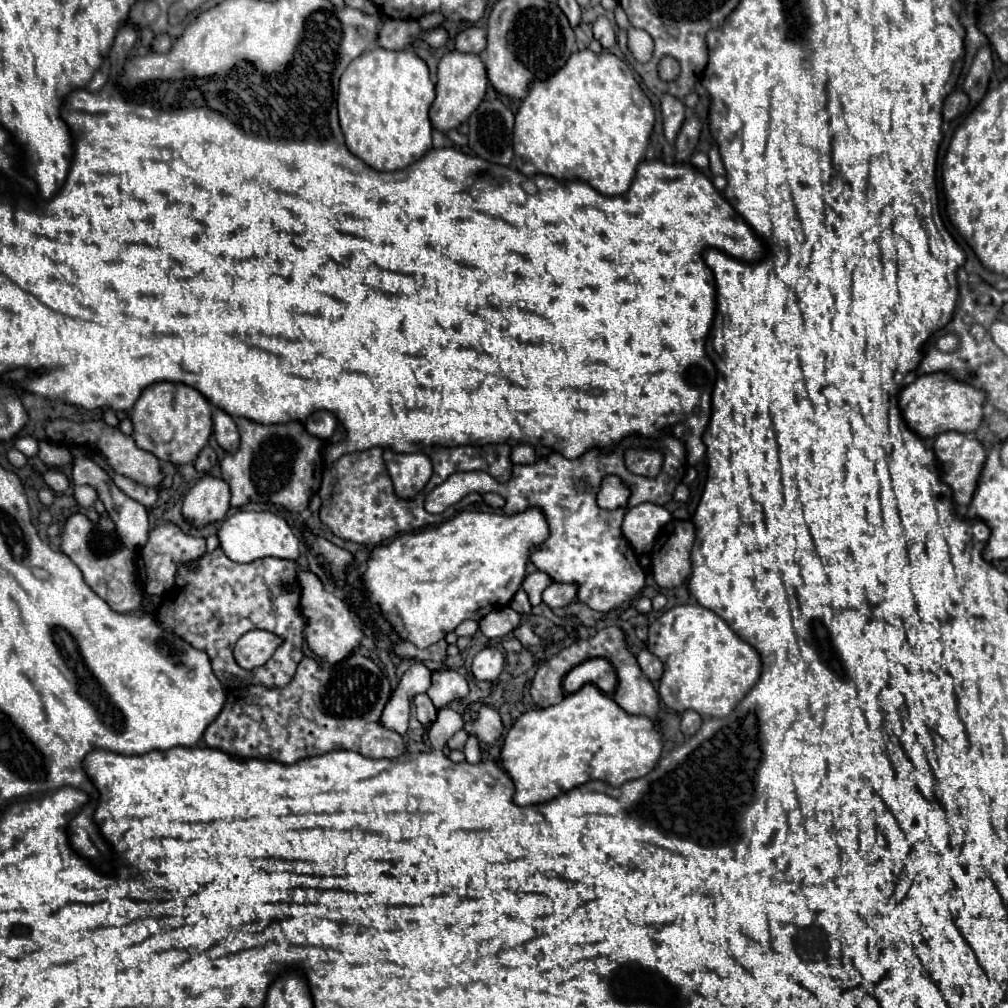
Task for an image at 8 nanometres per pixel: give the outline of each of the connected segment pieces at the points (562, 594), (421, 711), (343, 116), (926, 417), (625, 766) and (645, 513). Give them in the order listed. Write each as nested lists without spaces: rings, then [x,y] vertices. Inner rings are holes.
[[[553,582],[545,592],[543,592],[543,602],[549,608],[565,608],[577,598],[577,584],[561,584]]]
[[[417,694],[417,696],[413,698],[413,702],[415,702],[415,708],[417,708],[417,718],[419,718],[419,722],[421,722],[423,726],[431,726],[431,724],[435,722],[435,718],[437,718],[437,708],[435,708],[433,702],[429,700],[429,696],[427,696],[427,694]]]
[[[373,48],[361,54],[343,72],[339,94],[337,94],[339,120],[341,120],[341,130],[345,134],[347,148],[365,164],[369,164],[379,172],[393,172],[393,170],[407,168],[409,164],[425,156],[425,152],[431,148],[433,124],[429,120],[429,108],[433,100],[435,100],[435,86],[429,80],[429,68],[411,50],[393,52],[393,50]]]
[[[947,374],[919,376],[915,378],[915,382],[901,388],[897,398],[899,398],[899,410],[903,414],[903,420],[907,422],[907,428],[915,432],[921,440],[931,440],[951,430],[961,434],[971,434],[977,430],[983,418],[981,410],[985,402],[985,392],[963,382],[955,382]]]
[[[585,684],[579,692],[567,694],[555,706],[535,708],[521,714],[507,730],[507,736],[503,740],[501,766],[515,784],[513,802],[517,806],[529,806],[529,804],[547,802],[589,780],[603,780],[611,786],[621,786],[627,780],[641,778],[653,770],[653,766],[659,760],[661,748],[663,748],[661,732],[653,728],[653,720],[645,716],[625,714],[611,696],[603,694],[595,684]],[[593,766],[599,766],[599,778],[591,776]]]
[[[639,504],[629,508],[623,520],[623,536],[637,554],[653,548],[659,530],[671,520],[671,514],[657,504]]]

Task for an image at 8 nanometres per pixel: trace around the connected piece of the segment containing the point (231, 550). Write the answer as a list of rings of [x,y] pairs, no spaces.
[[[249,510],[249,512],[235,512],[233,516],[229,516],[221,530],[217,532],[219,536],[219,546],[223,548],[223,552],[227,554],[227,558],[231,558],[233,562],[253,562],[259,558],[283,558],[283,560],[297,560],[299,558],[299,538],[295,536],[295,532],[291,530],[291,526],[285,522],[285,518],[281,518],[275,512],[269,510]]]

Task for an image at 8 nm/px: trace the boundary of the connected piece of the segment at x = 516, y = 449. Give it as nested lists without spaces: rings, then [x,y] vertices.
[[[519,444],[511,448],[511,460],[513,464],[533,464],[537,460],[533,446],[529,444]]]

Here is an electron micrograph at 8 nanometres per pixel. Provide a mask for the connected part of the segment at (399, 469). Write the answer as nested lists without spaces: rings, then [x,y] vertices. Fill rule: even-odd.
[[[385,450],[383,458],[393,480],[395,494],[401,500],[413,500],[431,478],[431,460],[425,454],[415,456]]]

